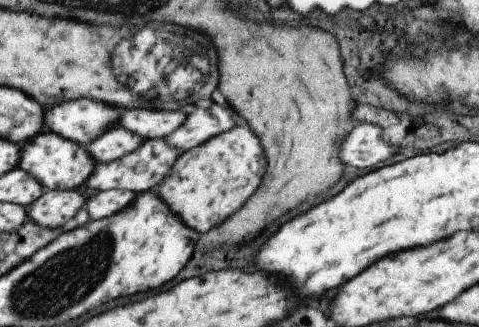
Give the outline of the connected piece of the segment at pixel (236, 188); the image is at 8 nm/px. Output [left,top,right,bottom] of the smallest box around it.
[157,125,267,234]

